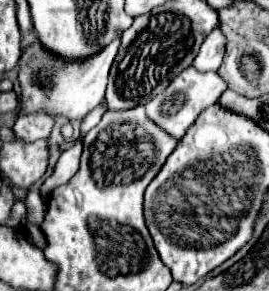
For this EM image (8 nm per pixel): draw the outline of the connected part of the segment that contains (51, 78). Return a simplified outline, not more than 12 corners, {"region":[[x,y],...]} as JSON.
{"region":[[121,33],[85,61],[35,39],[19,59],[17,117],[83,121],[105,95]]}

